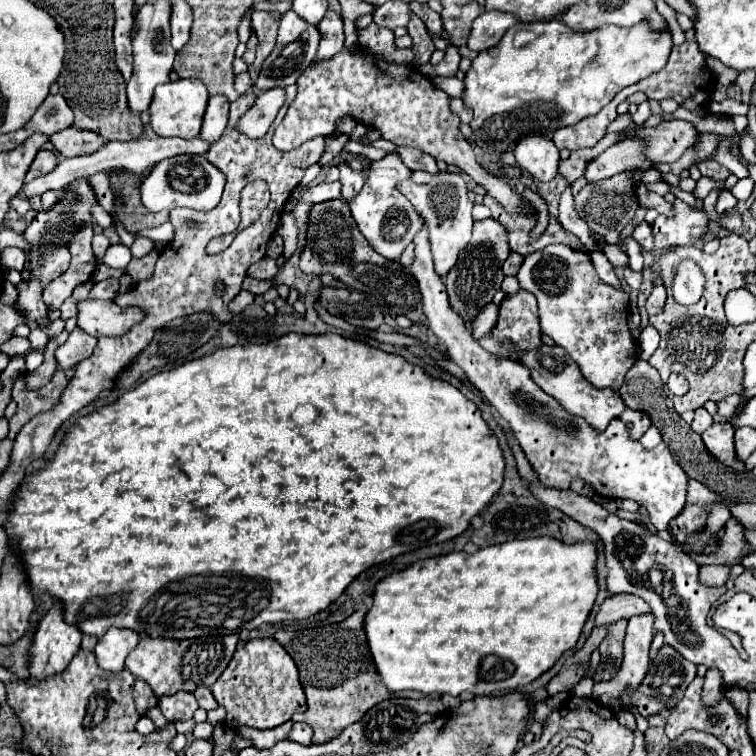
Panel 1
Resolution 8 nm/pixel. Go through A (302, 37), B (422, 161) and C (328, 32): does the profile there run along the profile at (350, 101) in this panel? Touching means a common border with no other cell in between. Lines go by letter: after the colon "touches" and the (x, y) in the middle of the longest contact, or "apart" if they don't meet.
A: touches (304, 70)
B: touches (419, 150)
C: touches (330, 57)

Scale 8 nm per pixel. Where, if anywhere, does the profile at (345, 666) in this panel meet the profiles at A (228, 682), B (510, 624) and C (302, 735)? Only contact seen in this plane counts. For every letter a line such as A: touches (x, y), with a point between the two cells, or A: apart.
A: touches (297, 671)
B: touches (375, 666)
C: touches (307, 725)

